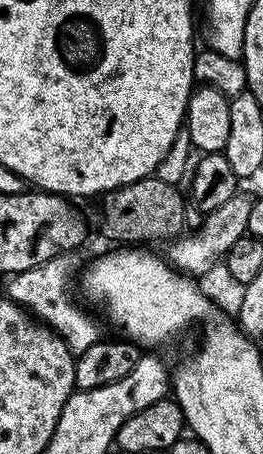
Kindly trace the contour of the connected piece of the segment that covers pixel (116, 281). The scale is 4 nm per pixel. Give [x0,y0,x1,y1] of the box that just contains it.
[82,247,214,346]

